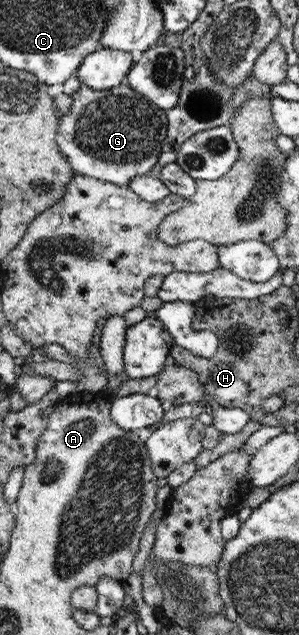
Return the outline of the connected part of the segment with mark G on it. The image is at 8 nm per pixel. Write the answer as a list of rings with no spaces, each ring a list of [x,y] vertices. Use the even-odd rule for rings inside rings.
[[[82,83],[71,96],[73,105],[62,117],[61,153],[74,162],[74,172],[118,186],[129,186],[133,178],[146,174],[160,162],[162,140],[166,138],[166,114],[129,85],[94,90]]]

